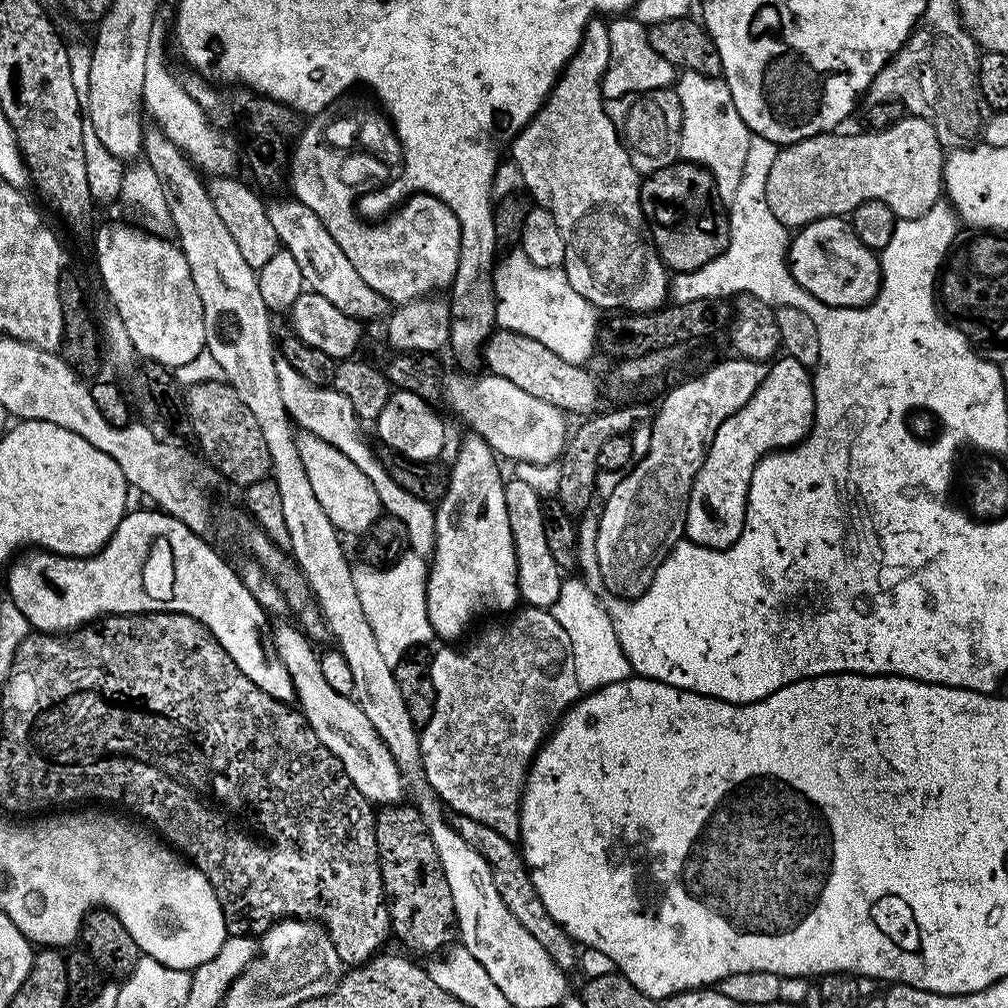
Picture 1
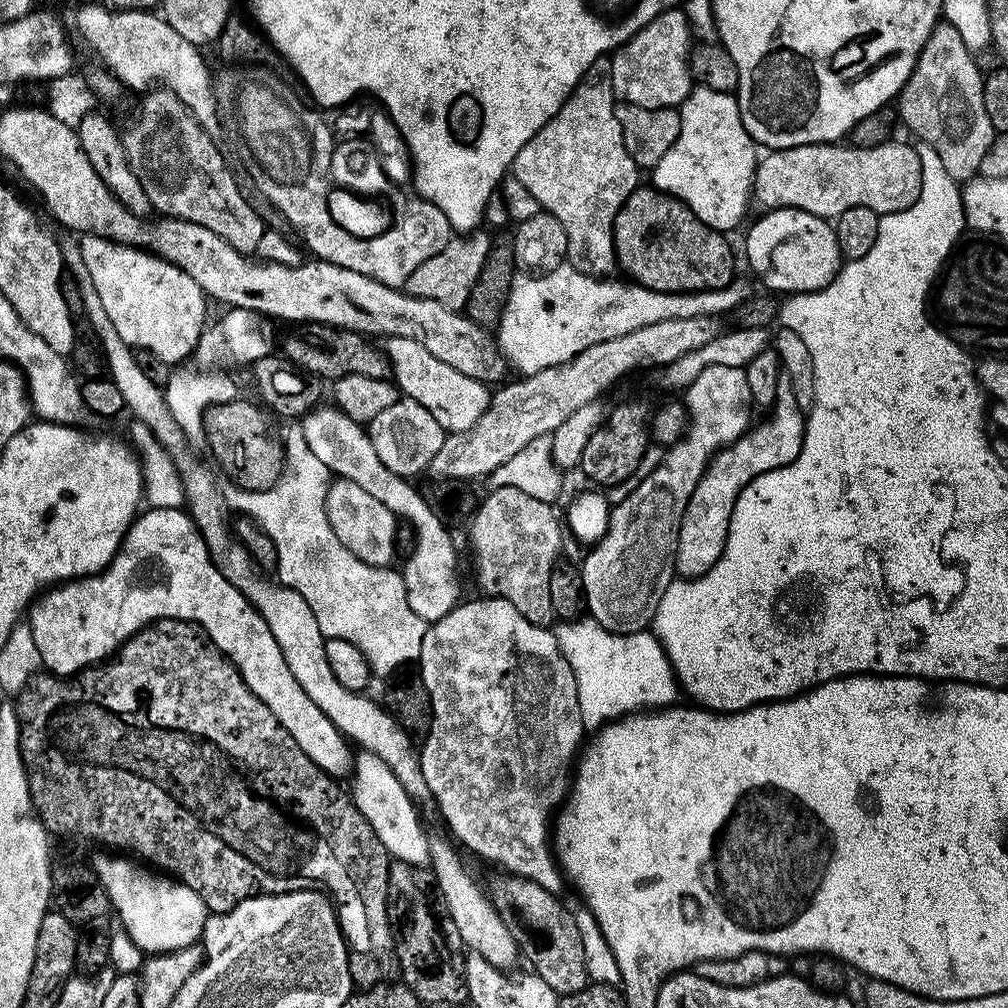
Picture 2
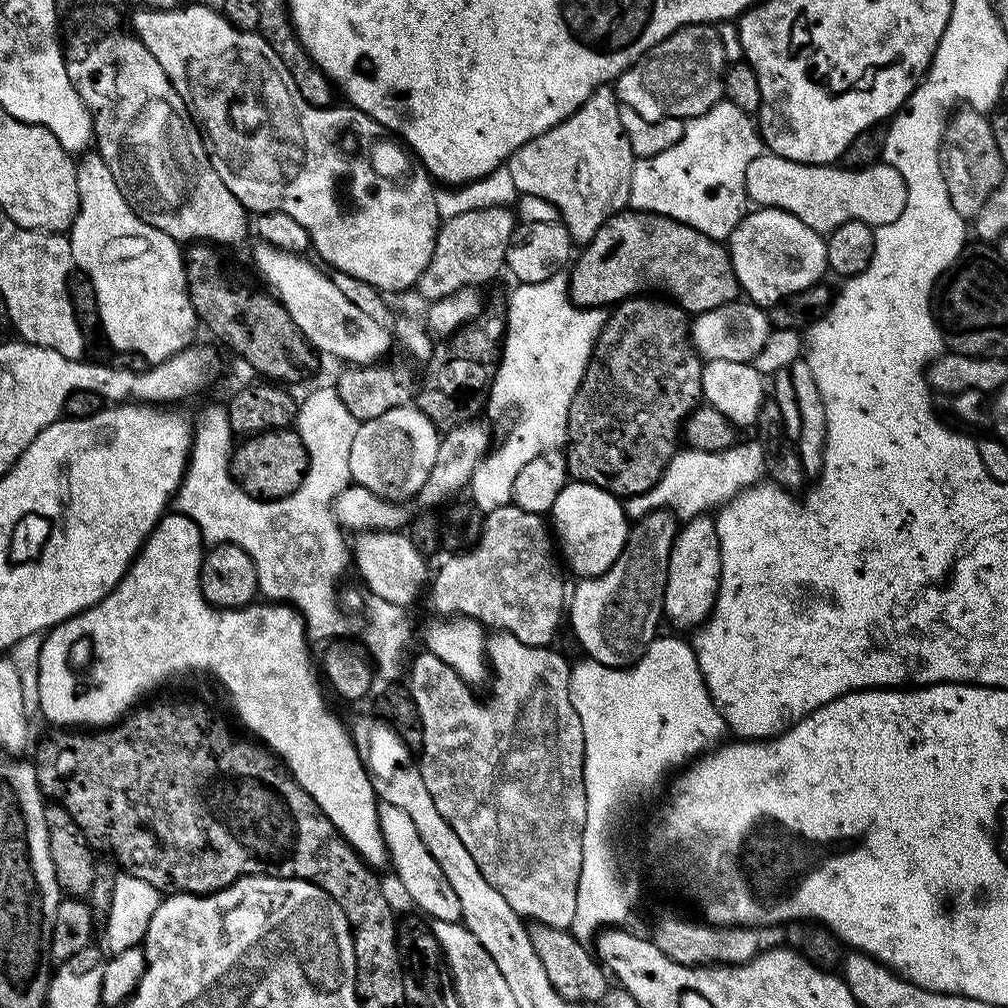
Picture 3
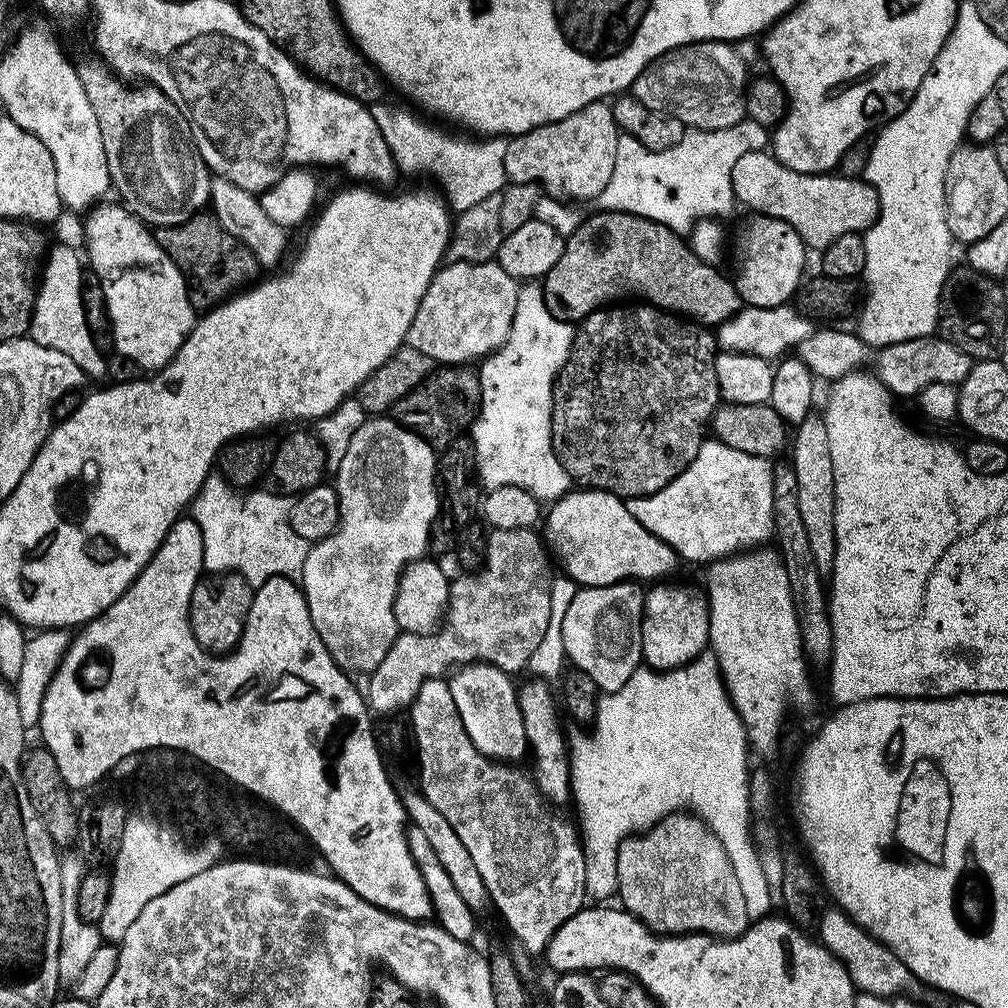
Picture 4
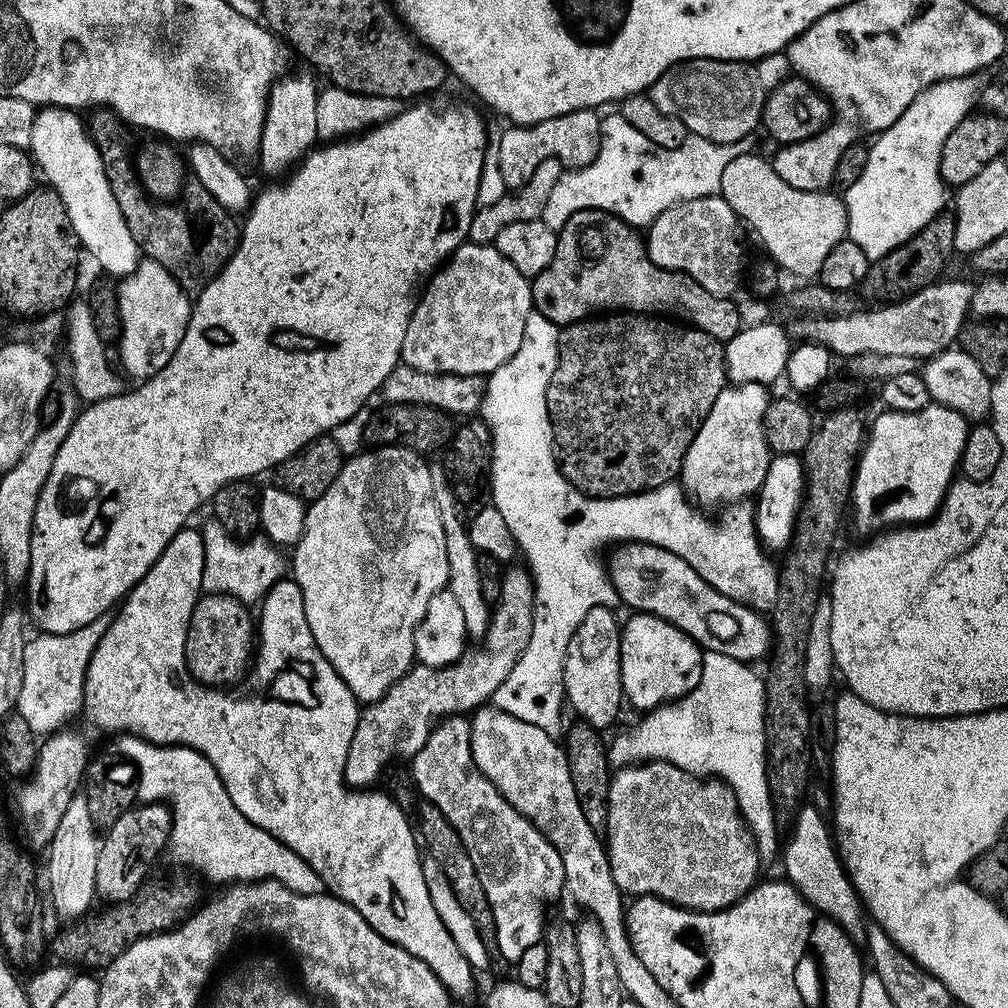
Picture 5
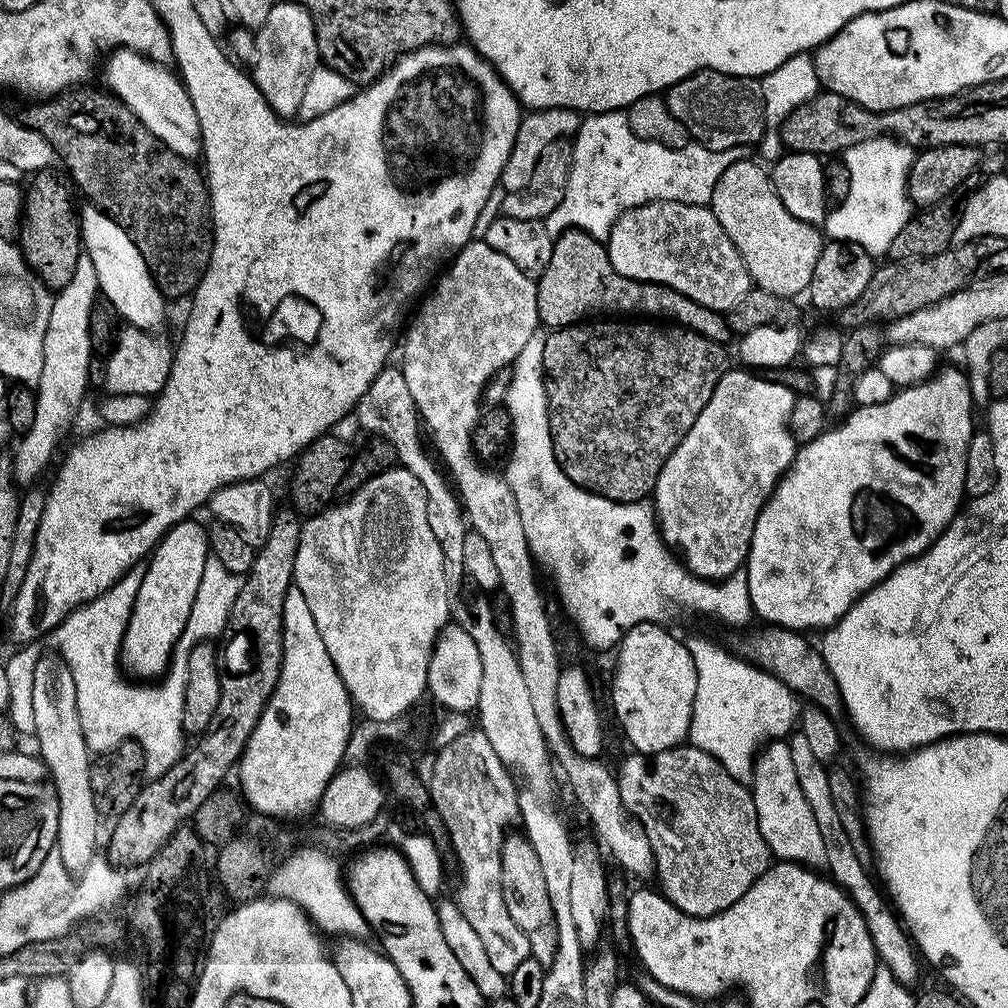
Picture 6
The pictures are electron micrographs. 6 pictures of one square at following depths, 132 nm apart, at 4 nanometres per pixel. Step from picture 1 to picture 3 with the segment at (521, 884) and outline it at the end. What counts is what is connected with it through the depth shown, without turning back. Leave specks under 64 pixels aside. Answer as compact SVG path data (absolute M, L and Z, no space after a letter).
M532 922L528 924L528 933L534 946L534 954L538 954L542 967L546 970L546 978L550 978L550 986L558 990L560 997L573 1005L592 1003L595 1005L603 998L610 985L609 977L598 963L597 957L589 949L588 953L584 949L587 947L577 940L571 931Z

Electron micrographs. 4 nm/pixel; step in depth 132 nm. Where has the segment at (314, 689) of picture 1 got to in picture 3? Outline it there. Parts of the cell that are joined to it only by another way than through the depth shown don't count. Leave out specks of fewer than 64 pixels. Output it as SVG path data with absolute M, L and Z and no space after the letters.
M381 803L378 807L378 822L388 851L390 868L396 871L405 894L428 915L428 918L442 922L459 921L462 906L458 902L458 894L450 890L450 882L446 882L446 874L442 874L442 866L438 866L438 862L434 862L434 854L426 850L426 842L422 842L418 834L418 826L410 822L406 810L398 810L398 806Z

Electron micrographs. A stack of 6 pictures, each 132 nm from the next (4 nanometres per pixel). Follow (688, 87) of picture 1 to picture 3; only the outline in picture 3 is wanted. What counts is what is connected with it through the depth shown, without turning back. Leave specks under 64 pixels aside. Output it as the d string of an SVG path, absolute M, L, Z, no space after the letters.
M721 98L706 114L684 121L682 138L670 150L633 163L629 205L635 211L657 212L694 226L710 238L727 241L750 208L746 170L765 152L755 119L731 100Z

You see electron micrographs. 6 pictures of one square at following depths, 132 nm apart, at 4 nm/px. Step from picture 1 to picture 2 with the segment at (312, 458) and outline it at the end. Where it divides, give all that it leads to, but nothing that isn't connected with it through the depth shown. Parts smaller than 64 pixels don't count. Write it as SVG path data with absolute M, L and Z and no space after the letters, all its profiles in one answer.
M336 478L328 485L324 505L338 542L342 542L342 546L346 546L346 550L356 556L357 560L373 566L388 566L393 563L392 543L396 540L398 517L389 508L382 506L382 502L374 498L374 494L366 494L366 490L358 486L358 482Z

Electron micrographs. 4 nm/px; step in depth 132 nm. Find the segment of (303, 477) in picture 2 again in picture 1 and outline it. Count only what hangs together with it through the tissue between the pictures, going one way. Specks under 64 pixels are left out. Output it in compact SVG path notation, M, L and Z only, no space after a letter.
M405 551L395 562L375 570L357 571L355 573L358 602L362 602L362 610L366 614L366 622L370 622L370 630L374 630L374 638L378 642L378 651L386 662L395 666L407 652L424 646L428 639L433 639L432 623L428 617L428 574L426 560L421 553Z

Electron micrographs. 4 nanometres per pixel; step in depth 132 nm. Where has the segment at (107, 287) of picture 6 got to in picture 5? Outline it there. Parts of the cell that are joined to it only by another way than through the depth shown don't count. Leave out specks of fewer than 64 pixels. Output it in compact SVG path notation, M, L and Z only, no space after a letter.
M44 106L35 113L33 129L30 135L29 149L35 167L44 171L47 183L62 198L66 206L66 214L70 214L70 222L76 231L76 239L80 241L83 251L88 252L105 268L112 278L123 278L136 269L142 258L134 238L130 238L130 230L126 230L126 218L122 218L122 210L118 210L118 201L114 199L114 190L110 190L108 175L104 169L104 159L93 143L85 121L79 120L77 113L70 108L54 108Z

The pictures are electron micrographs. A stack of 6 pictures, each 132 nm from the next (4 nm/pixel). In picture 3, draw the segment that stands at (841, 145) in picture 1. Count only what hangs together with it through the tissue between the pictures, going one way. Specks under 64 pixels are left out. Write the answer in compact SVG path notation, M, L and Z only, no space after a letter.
M765 154L754 158L746 170L749 201L761 208L781 208L802 218L810 230L827 234L842 222L861 220L873 226L894 222L906 206L908 187L894 166L873 162L867 166L803 164Z

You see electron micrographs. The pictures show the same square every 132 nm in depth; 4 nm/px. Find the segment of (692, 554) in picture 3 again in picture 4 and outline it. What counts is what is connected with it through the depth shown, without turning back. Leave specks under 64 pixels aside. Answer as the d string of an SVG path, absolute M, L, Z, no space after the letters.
M672 582L653 583L644 597L643 663L657 672L669 672L686 666L709 647L707 599L692 588L668 583Z

